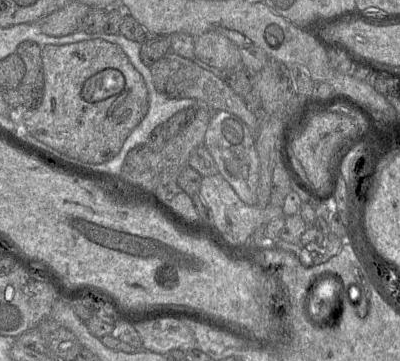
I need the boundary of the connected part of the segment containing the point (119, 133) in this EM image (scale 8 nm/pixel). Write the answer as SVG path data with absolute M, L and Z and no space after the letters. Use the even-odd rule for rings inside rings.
M102 39L40 47L43 97L37 108L18 113L17 130L27 130L37 140L84 163L99 164L111 160L148 111L148 92L143 77L118 45Z

